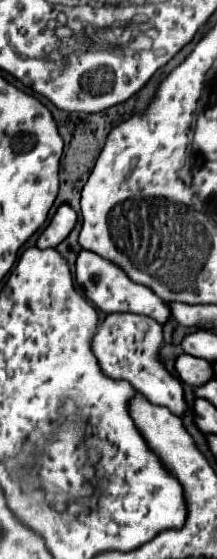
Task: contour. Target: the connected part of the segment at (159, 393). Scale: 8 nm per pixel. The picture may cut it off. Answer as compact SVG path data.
M112 313L98 327L98 333L92 339L92 353L98 359L102 373L110 379L126 379L134 389L148 397L154 405L168 407L174 415L186 411L184 391L178 379L174 379L166 367L158 361L158 349L162 343L162 325L146 315L134 313Z

